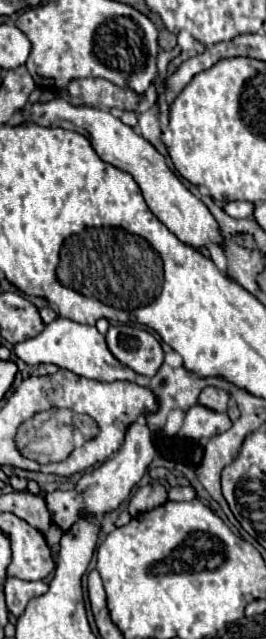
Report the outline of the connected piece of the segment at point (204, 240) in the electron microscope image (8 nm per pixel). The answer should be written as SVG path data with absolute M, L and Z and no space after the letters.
M55 98L47 104L33 104L31 108L23 108L23 116L27 122L35 122L39 126L51 126L51 128L65 128L73 132L81 132L91 146L95 148L97 156L119 170L133 176L133 180L139 184L147 206L151 212L187 246L195 250L205 250L211 244L221 246L221 228L217 228L217 220L207 210L206 205L183 186L183 182L175 176L175 172L167 166L165 156L157 152L157 148L147 142L143 136L135 134L133 128L125 126L119 118L115 118L107 110L87 108L87 106L71 106L69 102Z

